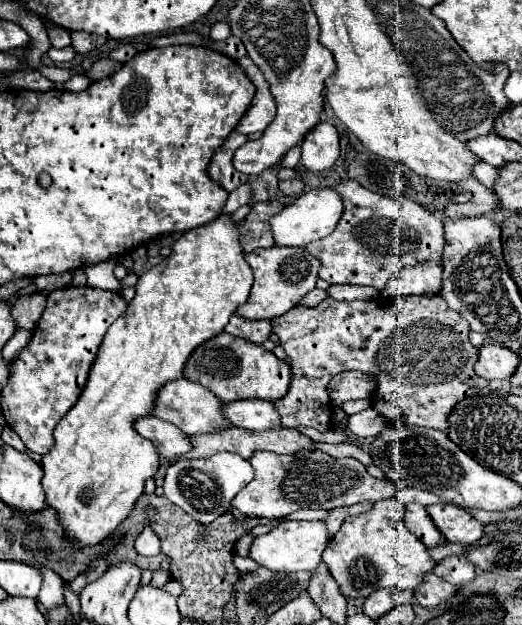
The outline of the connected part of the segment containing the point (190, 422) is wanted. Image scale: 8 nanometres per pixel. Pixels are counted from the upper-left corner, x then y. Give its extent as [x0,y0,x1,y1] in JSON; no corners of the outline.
[153,379,229,435]

